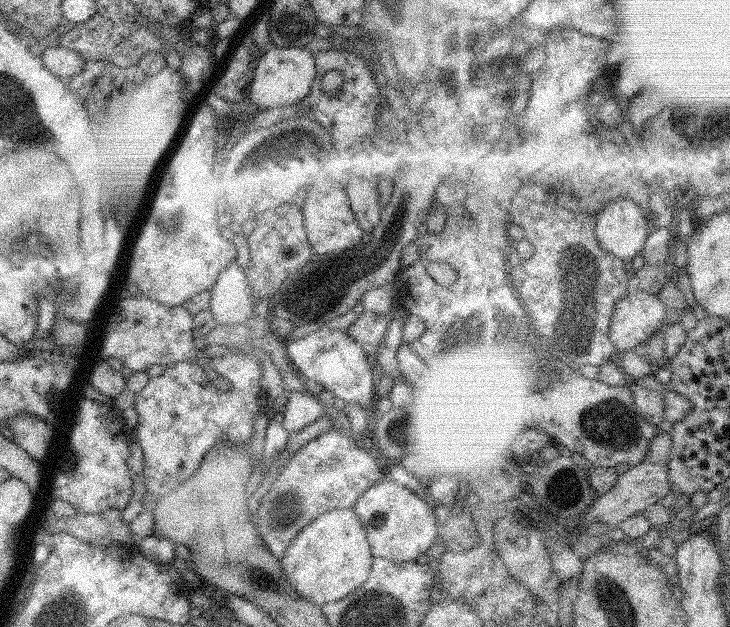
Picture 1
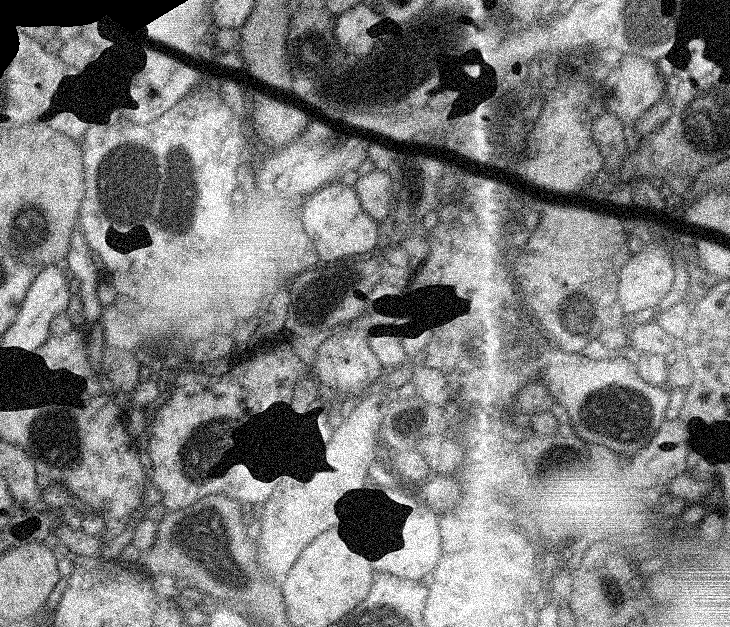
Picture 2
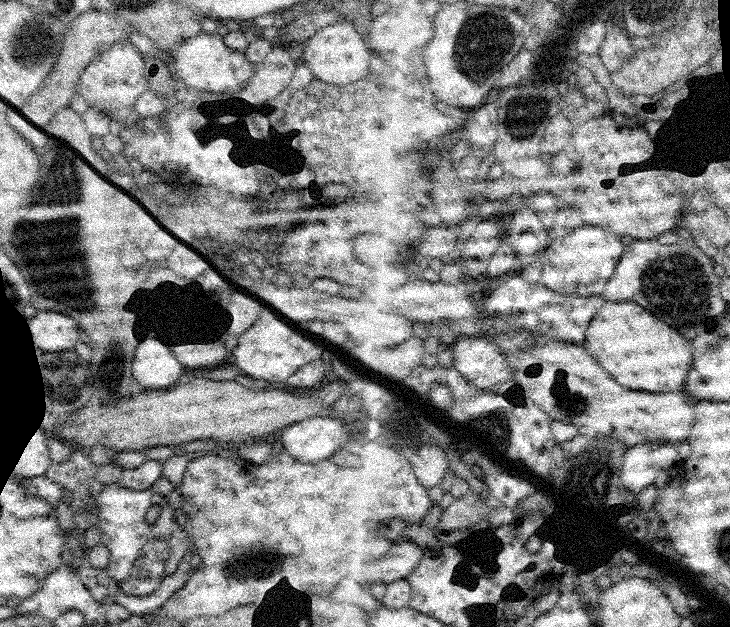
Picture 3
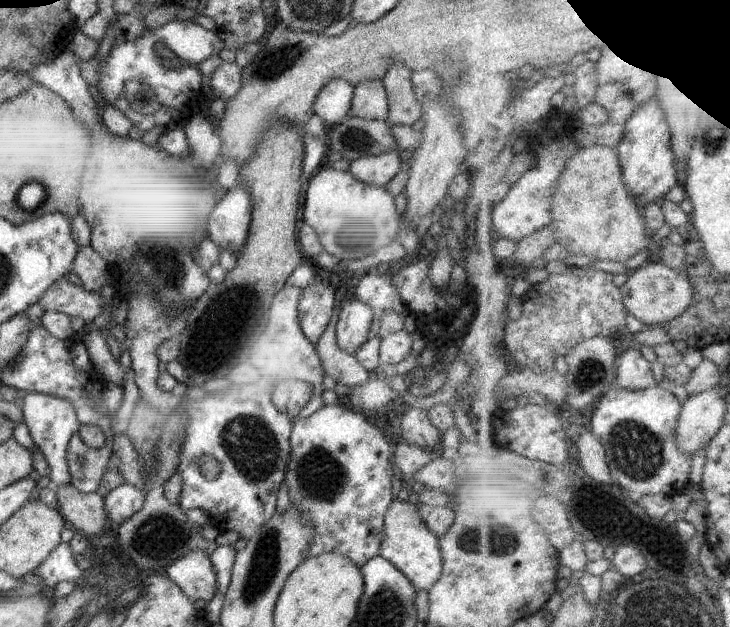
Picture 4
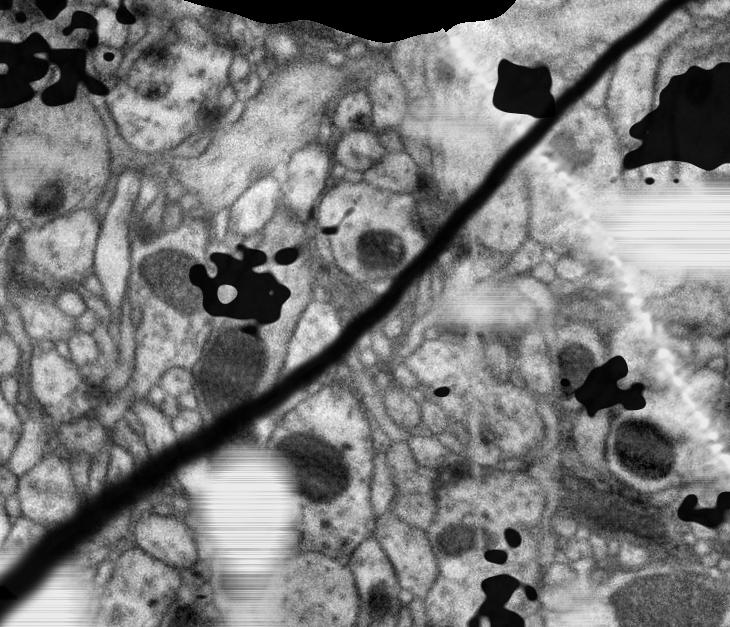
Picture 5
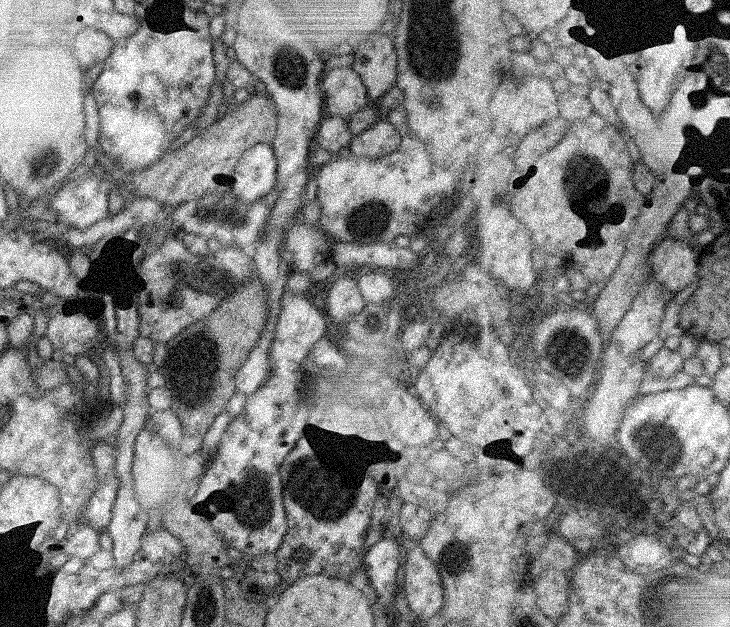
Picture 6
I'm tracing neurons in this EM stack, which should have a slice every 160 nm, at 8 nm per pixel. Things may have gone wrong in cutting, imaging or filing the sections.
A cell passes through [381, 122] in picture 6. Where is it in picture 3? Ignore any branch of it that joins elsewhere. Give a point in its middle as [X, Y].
[244, 310]

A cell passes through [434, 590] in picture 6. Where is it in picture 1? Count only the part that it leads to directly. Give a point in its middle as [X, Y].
[400, 525]

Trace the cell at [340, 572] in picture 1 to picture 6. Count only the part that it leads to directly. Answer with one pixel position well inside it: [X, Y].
[324, 623]

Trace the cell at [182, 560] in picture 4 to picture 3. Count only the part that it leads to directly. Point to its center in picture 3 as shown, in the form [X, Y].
[643, 462]

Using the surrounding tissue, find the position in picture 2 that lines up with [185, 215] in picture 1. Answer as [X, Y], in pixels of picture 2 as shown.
[199, 228]

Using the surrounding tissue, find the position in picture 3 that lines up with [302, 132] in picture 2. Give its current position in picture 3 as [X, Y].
[199, 391]

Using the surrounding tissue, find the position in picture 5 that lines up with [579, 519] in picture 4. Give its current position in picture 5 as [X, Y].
[574, 515]

